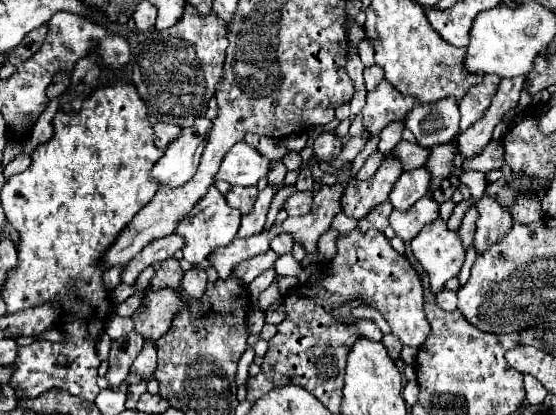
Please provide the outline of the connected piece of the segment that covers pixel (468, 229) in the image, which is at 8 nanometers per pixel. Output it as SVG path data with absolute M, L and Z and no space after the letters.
M471 208L471 210L467 212L467 216L465 216L463 224L461 224L461 230L459 230L459 234L461 234L461 238L463 238L463 244L465 244L465 246L469 246L469 244L473 242L475 222L477 222L477 210L475 210L475 208Z

